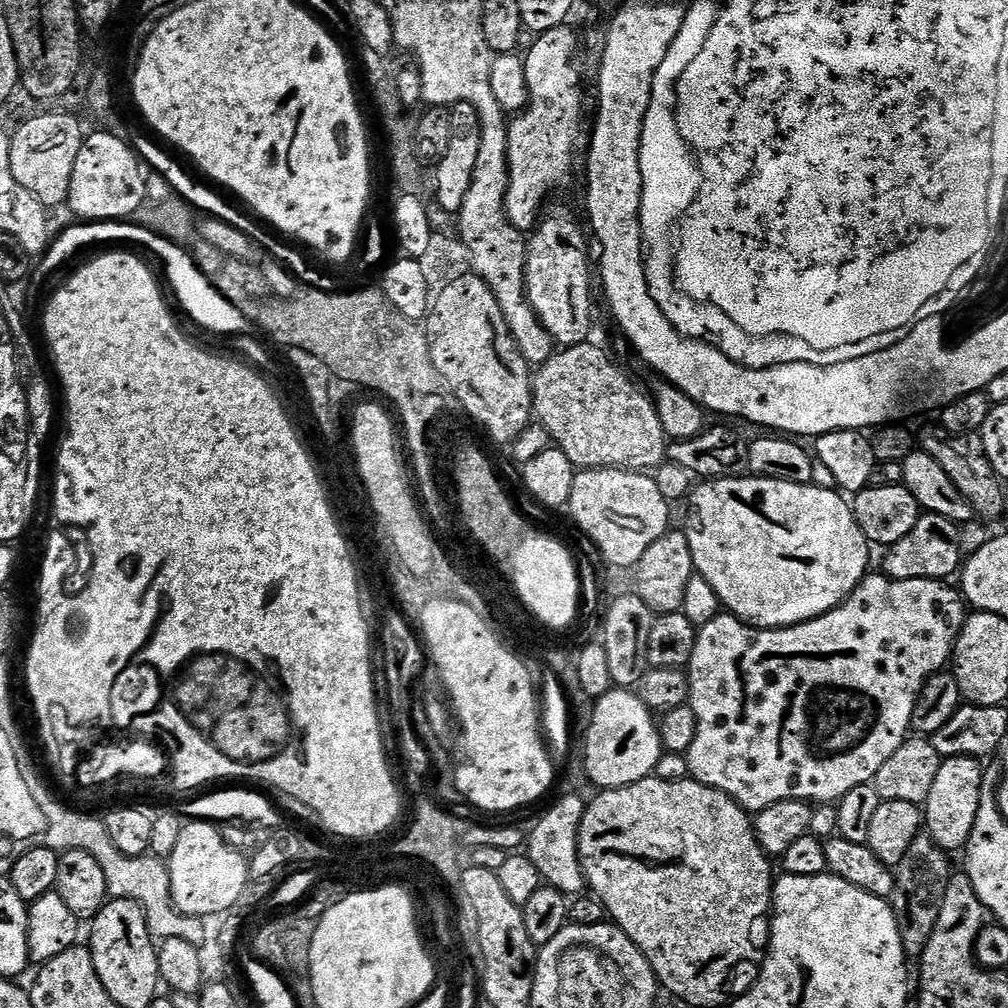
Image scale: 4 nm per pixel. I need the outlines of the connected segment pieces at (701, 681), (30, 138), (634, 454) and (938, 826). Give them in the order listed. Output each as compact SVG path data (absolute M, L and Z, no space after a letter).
M869 574L865 576L864 581L858 585L853 591L852 595L840 605L839 608L835 608L833 612L827 612L824 616L819 616L813 620L808 620L805 624L795 624L789 628L757 628L743 620L738 616L731 614L718 614L713 618L709 624L703 625L703 628L699 631L699 640L697 642L697 648L691 658L688 665L690 674L690 682L692 685L693 694L689 697L689 708L694 710L696 724L695 724L695 738L691 743L690 750L686 753L686 759L688 761L688 771L691 777L699 780L701 784L716 788L720 792L726 793L731 800L735 800L737 804L741 804L749 813L755 814L760 811L761 808L769 805L776 804L779 801L784 800L807 800L809 802L817 802L816 800L832 800L832 802L839 802L846 794L850 794L850 790L854 790L858 786L863 784L872 784L875 781L878 770L882 770L882 766L886 766L886 762L890 762L890 758L894 758L894 754L898 754L898 750L909 739L912 732L912 715L914 714L914 706L916 700L920 697L920 691L922 686L926 683L931 676L936 675L945 667L944 664L953 659L956 650L956 641L959 640L961 632L964 630L964 622L966 619L966 601L959 591L955 587L951 588L951 583L942 580L894 580L887 574Z
M51 111L26 121L16 132L13 131L10 138L10 168L14 178L26 190L38 197L45 208L54 210L54 207L63 207L68 201L74 163L86 134L77 115Z
M587 340L557 351L535 371L532 379L533 411L539 423L547 429L576 470L627 468L647 473L659 468L667 459L668 439L662 430L656 405L612 362L606 351L592 343Z
M971 756L945 759L941 763L938 778L934 780L934 786L930 788L926 801L926 832L938 847L949 854L967 848L968 839L974 830L980 801L985 795L984 772L980 764L979 759Z

